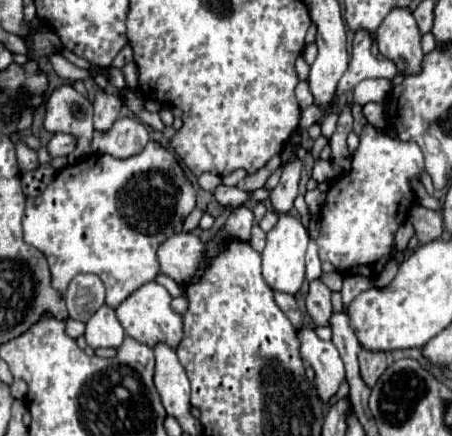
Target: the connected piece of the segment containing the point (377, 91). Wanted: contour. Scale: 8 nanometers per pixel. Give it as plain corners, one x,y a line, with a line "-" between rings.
365,79
353,89
353,99
359,105
365,105
369,101
385,103
389,91
391,91
391,85
387,79

